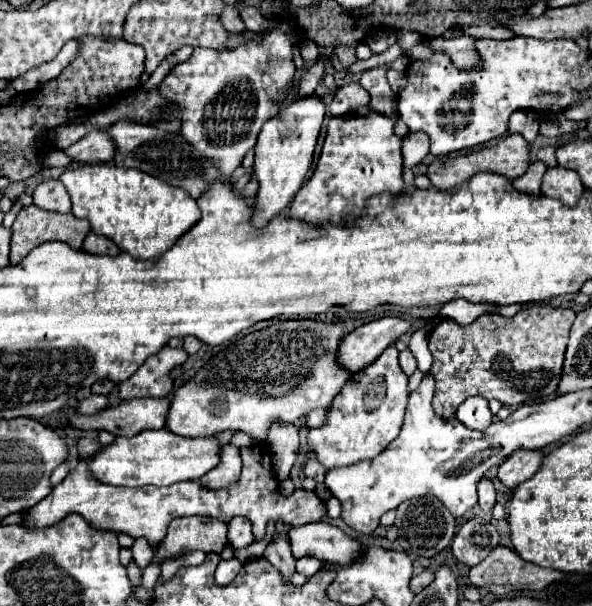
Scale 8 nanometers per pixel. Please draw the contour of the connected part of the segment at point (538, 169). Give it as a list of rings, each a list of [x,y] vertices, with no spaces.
[[[536,161],[528,167],[528,171],[520,177],[520,179],[514,179],[514,187],[522,193],[532,193],[532,195],[540,195],[540,183],[542,183],[542,175],[546,173],[546,165],[542,161]]]

